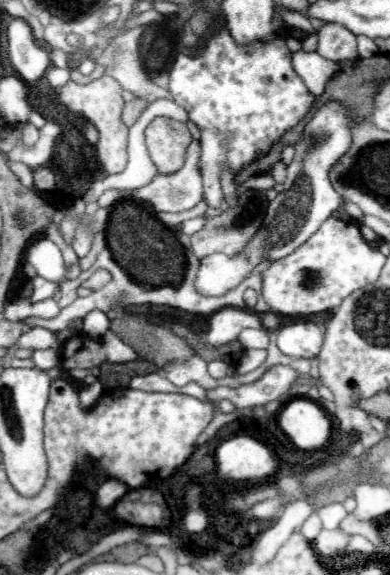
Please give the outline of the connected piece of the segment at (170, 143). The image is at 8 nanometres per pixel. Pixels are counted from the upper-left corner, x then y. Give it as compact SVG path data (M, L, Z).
M156 117L146 127L146 135L150 135L150 155L160 173L178 171L184 165L184 151L192 141L184 123L168 117Z

